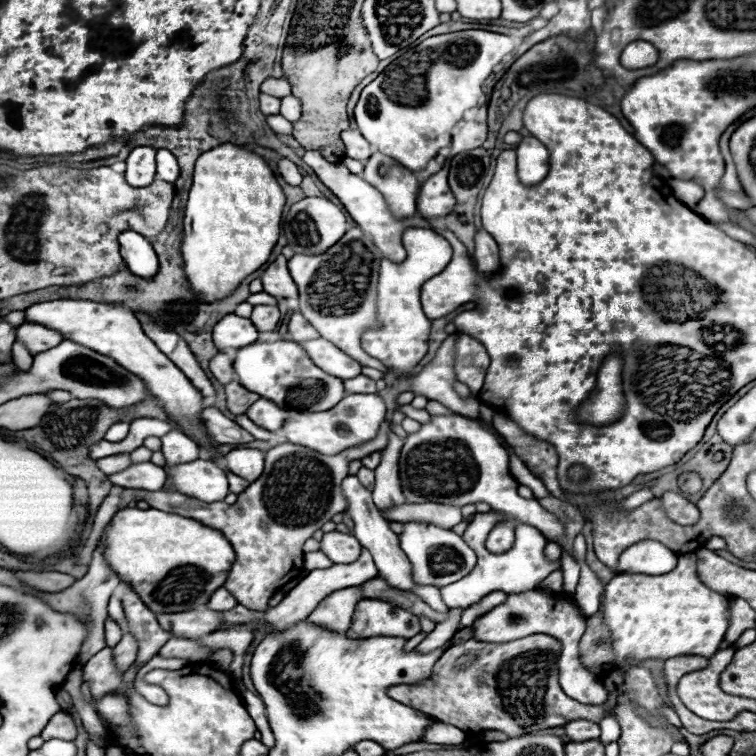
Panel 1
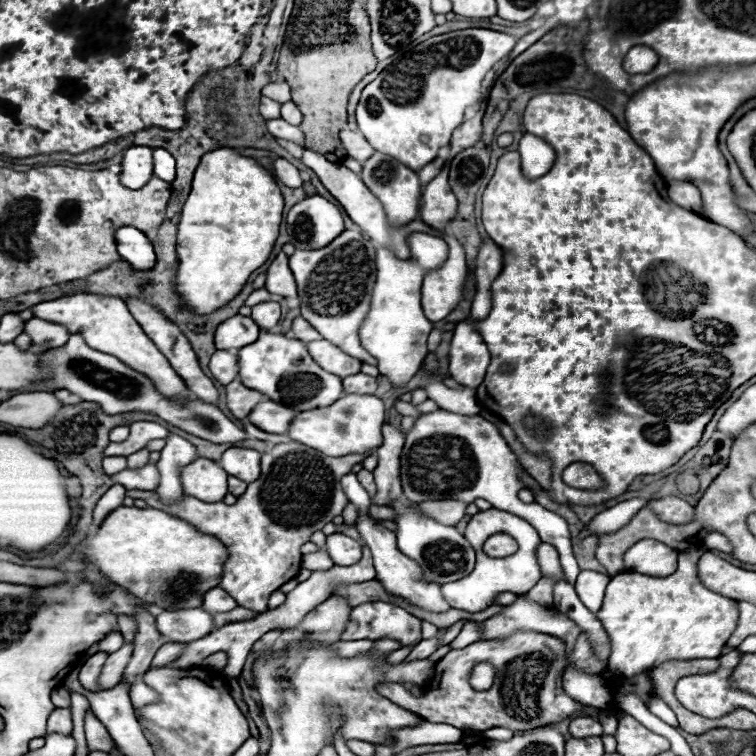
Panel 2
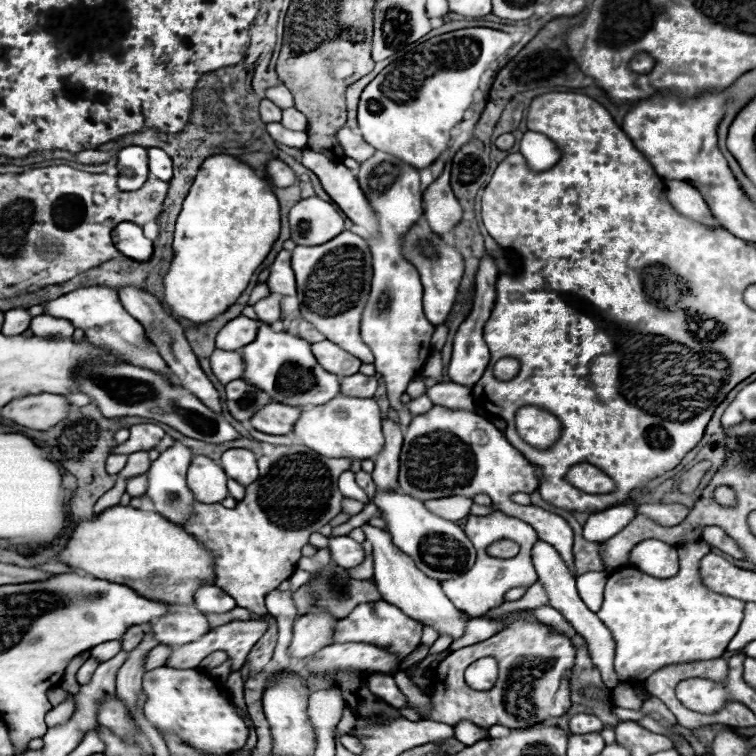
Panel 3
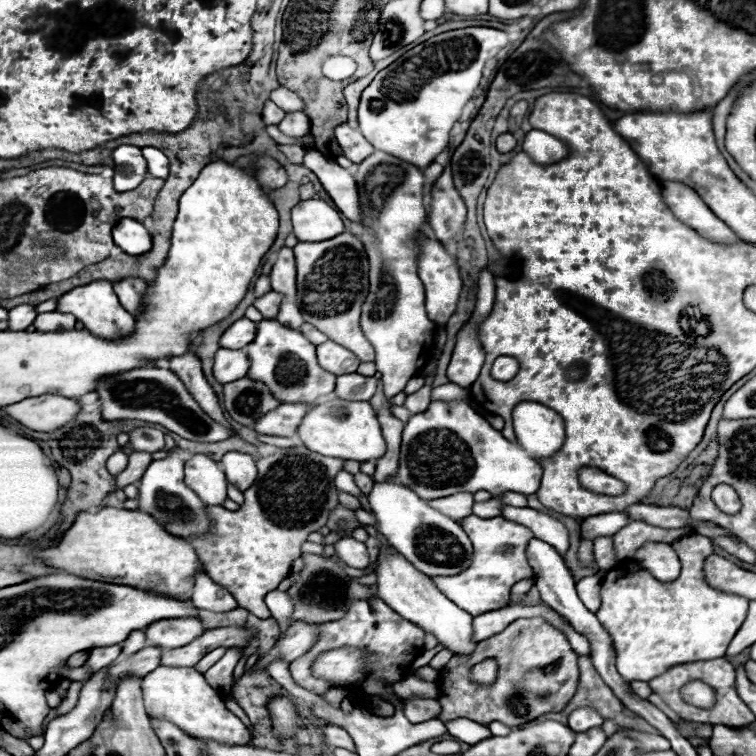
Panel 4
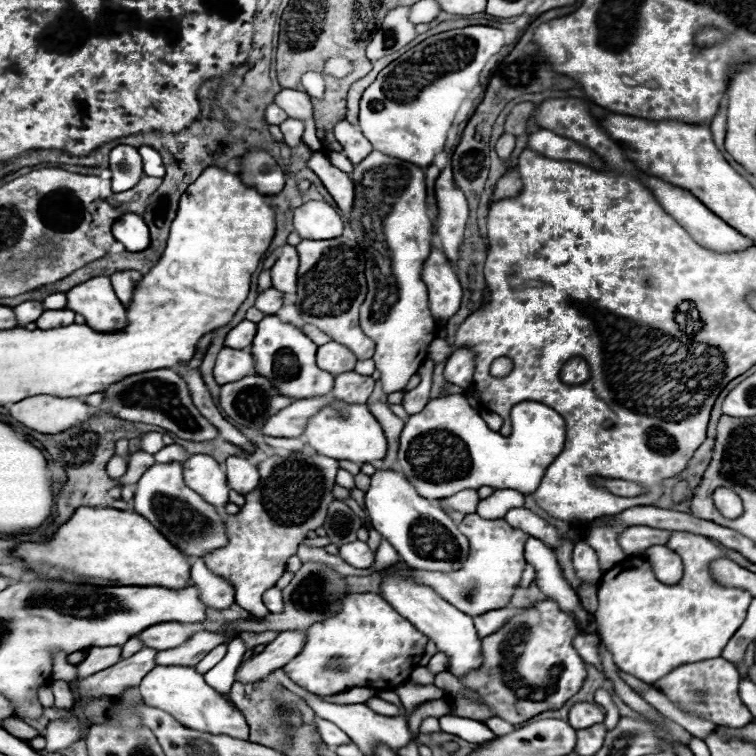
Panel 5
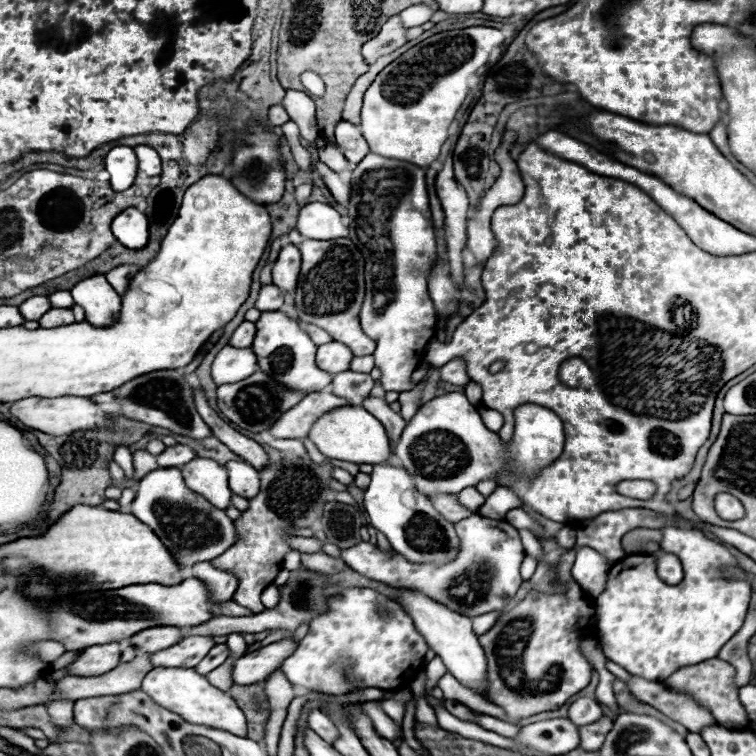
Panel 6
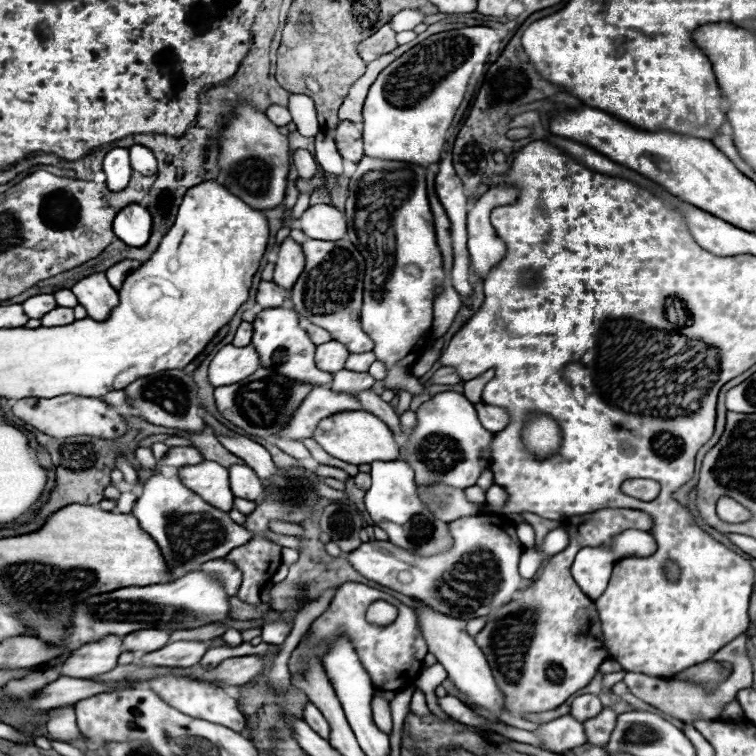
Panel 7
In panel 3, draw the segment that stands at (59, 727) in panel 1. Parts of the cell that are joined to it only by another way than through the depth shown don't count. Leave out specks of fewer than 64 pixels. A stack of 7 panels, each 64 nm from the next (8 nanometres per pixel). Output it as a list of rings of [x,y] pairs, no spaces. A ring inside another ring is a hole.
[[[70,694],[66,702],[62,702],[60,706],[54,706],[48,714],[46,714],[46,724],[48,728],[56,728],[56,726],[62,726],[70,720],[70,716],[74,714],[74,696]]]

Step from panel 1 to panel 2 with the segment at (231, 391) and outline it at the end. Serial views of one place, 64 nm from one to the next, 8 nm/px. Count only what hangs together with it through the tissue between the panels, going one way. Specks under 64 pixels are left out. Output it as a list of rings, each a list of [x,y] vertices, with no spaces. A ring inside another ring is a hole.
[[[238,378],[232,380],[232,382],[226,386],[226,394],[228,394],[228,408],[230,408],[230,412],[232,412],[238,420],[246,418],[246,416],[252,412],[254,404],[258,404],[260,400],[264,400],[264,396],[262,396],[260,392],[246,388]]]

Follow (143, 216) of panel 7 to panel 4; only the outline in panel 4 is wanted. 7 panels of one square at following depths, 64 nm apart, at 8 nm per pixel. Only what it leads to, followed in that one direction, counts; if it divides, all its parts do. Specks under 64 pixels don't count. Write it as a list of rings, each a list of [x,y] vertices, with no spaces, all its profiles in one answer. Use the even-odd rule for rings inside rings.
[[[132,218],[120,220],[112,230],[112,238],[116,246],[132,256],[142,256],[142,252],[150,252],[152,248],[152,238],[148,236],[146,228],[142,226],[142,222]]]

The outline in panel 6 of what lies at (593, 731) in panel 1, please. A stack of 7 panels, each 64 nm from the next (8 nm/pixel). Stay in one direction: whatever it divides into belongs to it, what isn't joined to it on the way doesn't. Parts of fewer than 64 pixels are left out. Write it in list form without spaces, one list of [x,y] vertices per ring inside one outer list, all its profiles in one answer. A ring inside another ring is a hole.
[[[578,698],[576,702],[572,702],[572,706],[568,710],[568,718],[578,726],[592,724],[592,722],[600,720],[602,714],[604,714],[604,710],[594,698]]]

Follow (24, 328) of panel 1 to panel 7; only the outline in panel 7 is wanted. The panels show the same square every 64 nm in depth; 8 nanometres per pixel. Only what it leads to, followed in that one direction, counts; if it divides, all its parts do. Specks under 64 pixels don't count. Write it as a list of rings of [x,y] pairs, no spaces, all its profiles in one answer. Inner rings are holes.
[[[54,308],[50,310],[46,316],[42,316],[42,326],[50,328],[50,326],[66,326],[74,322],[74,310],[72,308]]]

